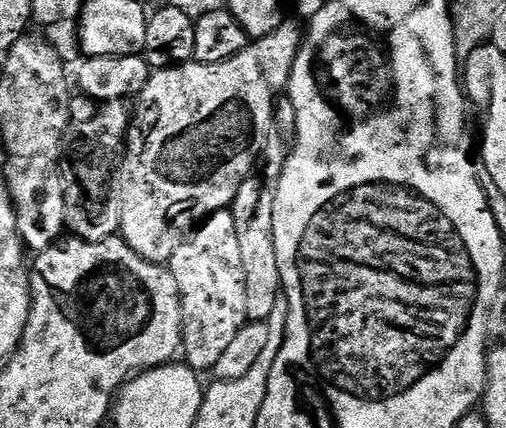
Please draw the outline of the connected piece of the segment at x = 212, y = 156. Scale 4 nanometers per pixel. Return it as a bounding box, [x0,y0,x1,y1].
[118,22,302,265]

